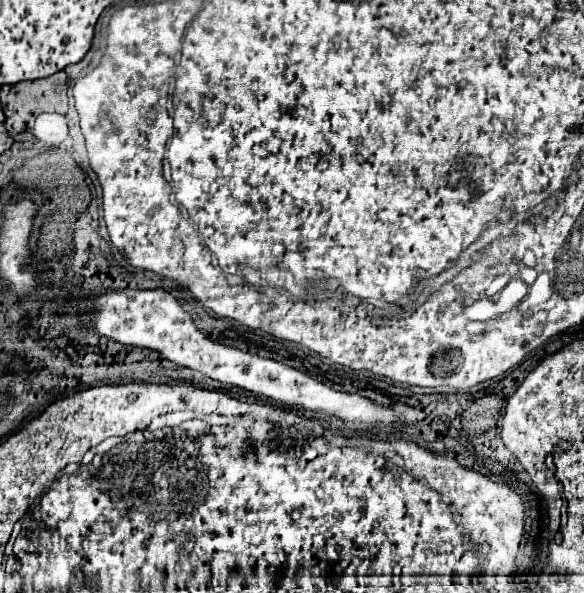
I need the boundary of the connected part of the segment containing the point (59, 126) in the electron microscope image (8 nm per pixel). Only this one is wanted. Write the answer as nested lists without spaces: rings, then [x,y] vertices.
[[[42,113],[36,117],[34,133],[46,145],[60,145],[68,137],[68,125],[58,113]]]

